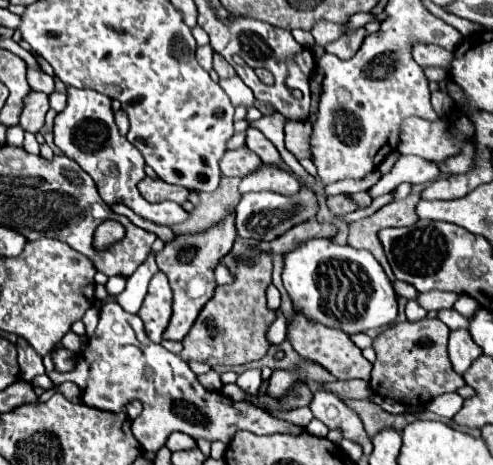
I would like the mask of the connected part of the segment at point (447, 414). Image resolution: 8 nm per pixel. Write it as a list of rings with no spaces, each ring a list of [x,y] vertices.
[[[453,392],[453,394],[443,394],[443,396],[433,398],[427,404],[427,410],[437,414],[437,416],[443,416],[443,418],[453,418],[453,414],[459,412],[461,404],[463,404],[463,398]]]

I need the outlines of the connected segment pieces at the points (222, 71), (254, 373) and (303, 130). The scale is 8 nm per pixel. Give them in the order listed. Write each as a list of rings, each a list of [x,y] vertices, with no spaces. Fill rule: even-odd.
[[[215,54],[215,56],[213,56],[213,68],[215,68],[215,72],[219,74],[219,78],[231,78],[231,76],[235,76],[233,66],[227,64],[221,54]]]
[[[245,370],[237,382],[235,382],[245,394],[249,396],[257,396],[259,388],[261,388],[261,370]]]
[[[287,121],[284,127],[285,147],[299,160],[310,157],[309,138],[312,125],[308,121]]]

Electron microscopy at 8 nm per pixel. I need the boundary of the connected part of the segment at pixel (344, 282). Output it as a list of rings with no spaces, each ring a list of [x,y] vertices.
[[[311,238],[283,254],[283,284],[293,300],[295,310],[305,312],[309,320],[321,322],[329,328],[339,328],[347,334],[383,328],[393,324],[397,318],[397,296],[391,290],[391,280],[385,276],[381,264],[373,258],[373,254],[353,246],[339,246],[327,238]]]

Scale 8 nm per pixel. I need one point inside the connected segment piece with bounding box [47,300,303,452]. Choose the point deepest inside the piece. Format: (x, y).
(119, 364)

